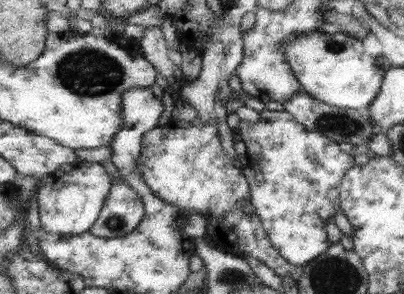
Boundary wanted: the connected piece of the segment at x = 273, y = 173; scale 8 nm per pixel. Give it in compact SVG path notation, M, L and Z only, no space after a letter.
M284 109L272 113L262 111L260 123L254 125L241 120L238 127L233 130L233 135L235 161L244 175L247 175L251 201L262 220L268 238L280 251L280 255L290 263L298 266L308 265L332 246L332 241L326 233L326 222L334 221L334 216L341 207L339 187L348 170L356 166L354 156L342 151L340 142L322 135L320 131L310 131Z

